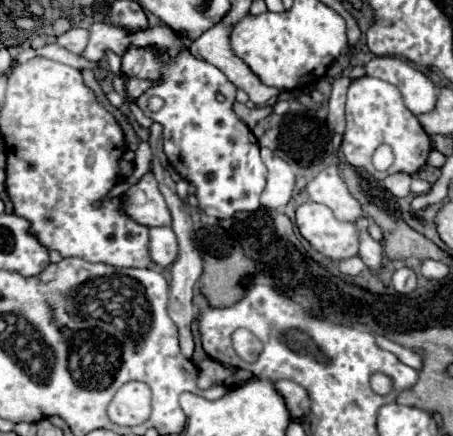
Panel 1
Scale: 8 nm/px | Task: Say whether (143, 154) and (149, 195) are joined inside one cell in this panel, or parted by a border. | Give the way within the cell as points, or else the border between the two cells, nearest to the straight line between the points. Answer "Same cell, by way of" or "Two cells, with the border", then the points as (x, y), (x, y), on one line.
Two cells, with the border (120, 196), (130, 186), (137, 184), (143, 176), (151, 171)

